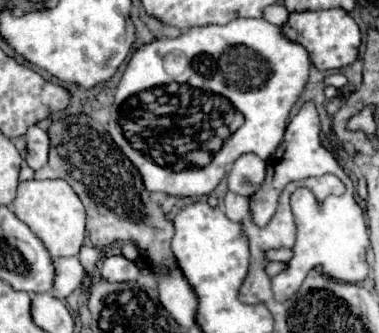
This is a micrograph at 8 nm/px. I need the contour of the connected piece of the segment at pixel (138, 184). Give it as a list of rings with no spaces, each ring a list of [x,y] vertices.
[[[77,114],[51,124],[49,128],[51,150],[45,168],[35,172],[35,178],[63,178],[79,194],[87,210],[87,232],[91,242],[101,248],[117,240],[133,242],[141,254],[155,266],[175,264],[169,248],[173,238],[173,222],[165,220],[157,202],[149,200],[149,192],[143,188],[139,172],[115,146],[105,126],[89,116]]]

